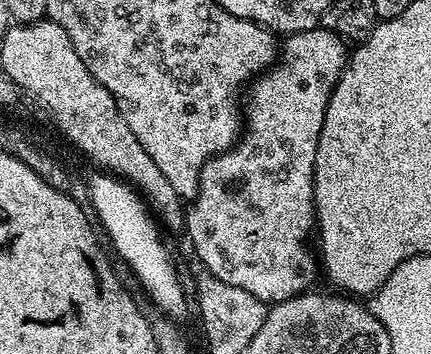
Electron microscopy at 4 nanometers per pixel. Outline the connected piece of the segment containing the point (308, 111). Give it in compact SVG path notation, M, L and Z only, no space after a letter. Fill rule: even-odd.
M318 25L312 31L301 31L298 35L290 35L284 40L279 51L279 58L274 62L268 71L261 72L252 80L247 94L243 99L243 134L238 138L229 150L222 155L214 155L205 163L205 168L201 170L201 181L197 186L197 193L191 200L191 206L185 213L184 230L189 231L189 239L193 242L193 247L197 250L197 255L201 258L201 267L210 271L221 281L227 281L229 285L235 285L239 289L247 289L255 297L259 297L266 305L281 303L285 299L291 299L295 295L308 292L309 287L319 275L319 263L309 252L309 247L305 242L311 239L315 231L315 208L313 206L313 174L315 173L315 153L319 149L319 133L323 129L323 121L327 113L327 105L331 101L331 93L339 81L347 62L346 40L341 36Z

